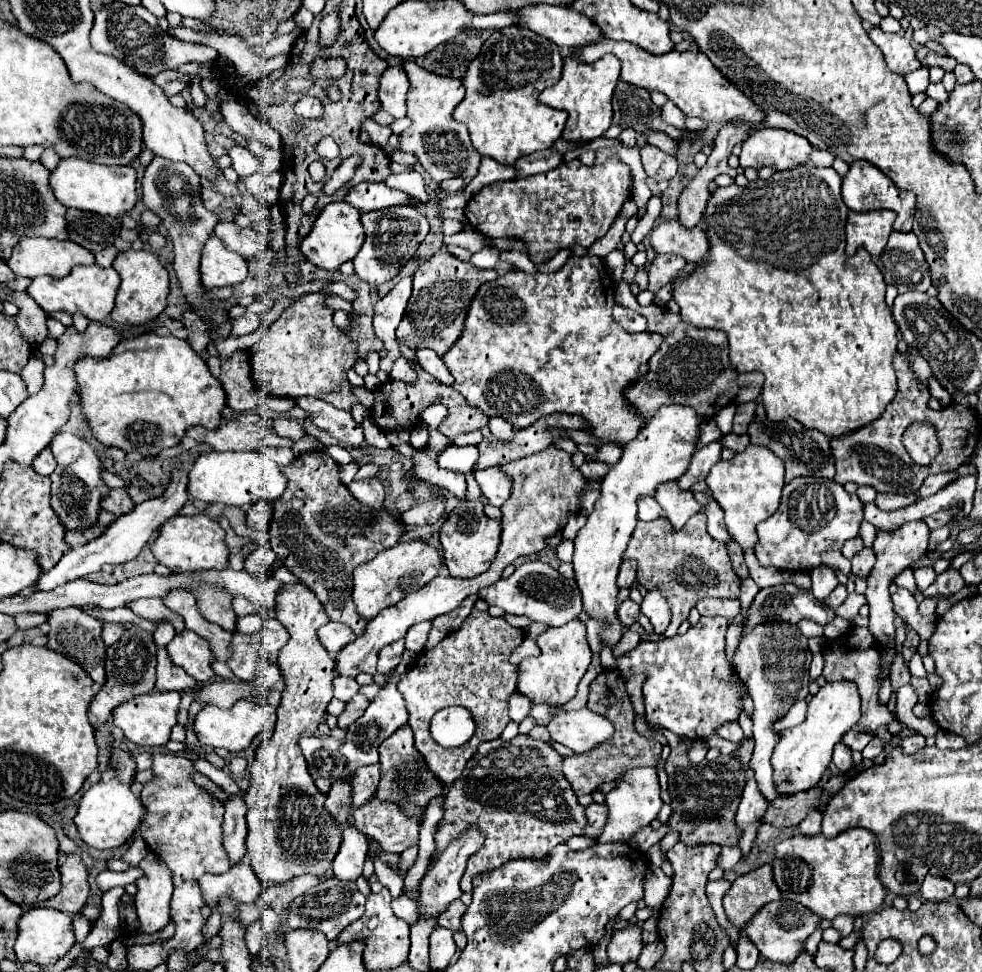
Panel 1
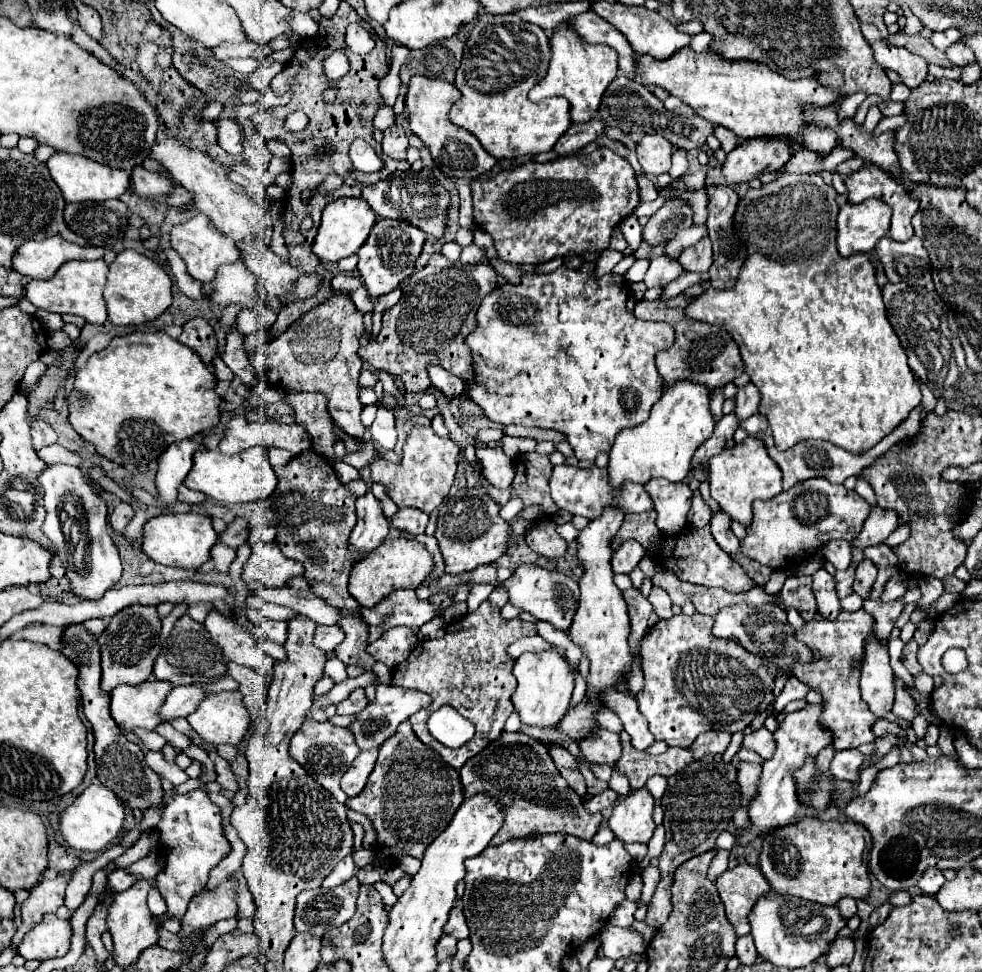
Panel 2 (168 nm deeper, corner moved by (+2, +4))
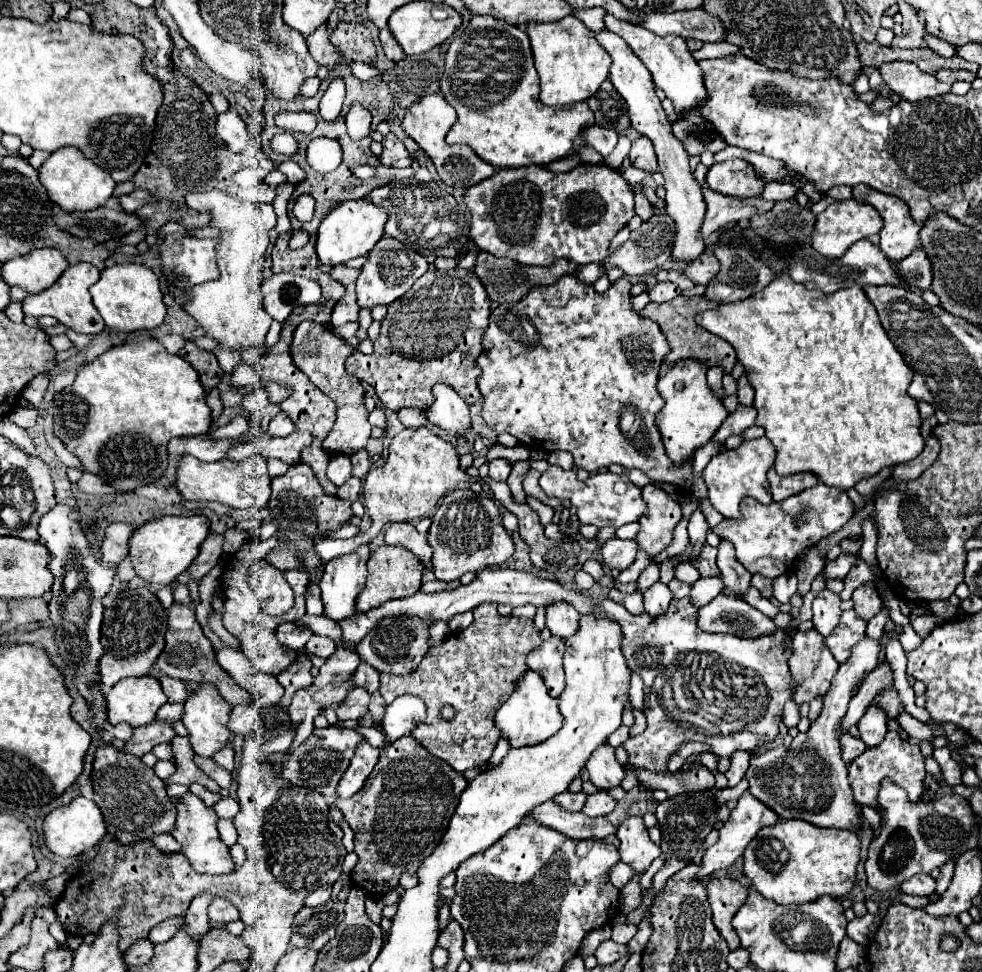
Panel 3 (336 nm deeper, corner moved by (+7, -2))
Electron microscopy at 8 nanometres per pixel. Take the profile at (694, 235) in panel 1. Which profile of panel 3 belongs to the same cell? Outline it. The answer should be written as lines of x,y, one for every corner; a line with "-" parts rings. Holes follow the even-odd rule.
702,252
696,260
690,260
684,268
684,274
690,280
694,280
696,284
704,284
704,286
716,276
716,272
718,272
718,260
708,252

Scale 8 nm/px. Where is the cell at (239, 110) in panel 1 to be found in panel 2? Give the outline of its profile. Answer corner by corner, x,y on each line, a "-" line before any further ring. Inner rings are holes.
269,140
269,142
267,142
267,146
269,146
269,150
271,150
271,154
273,154
273,156
285,158
285,160
289,162
289,158
291,158
291,150
287,148
287,144
285,144
285,142
281,142
281,140

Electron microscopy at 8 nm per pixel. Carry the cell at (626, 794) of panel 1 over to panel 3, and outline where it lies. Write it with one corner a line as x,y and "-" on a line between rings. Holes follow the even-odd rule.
640,814
636,816
626,816
618,830
616,836
620,840
620,858
622,862
630,864
636,872
644,872
654,858
658,858
660,846
656,846
650,836
648,836
648,828
644,826
644,820

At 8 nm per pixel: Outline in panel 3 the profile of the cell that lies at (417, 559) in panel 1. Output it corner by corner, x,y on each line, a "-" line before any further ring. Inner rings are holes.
382,546
376,552
370,554
368,560
368,578
366,586
356,598
356,612
368,612
376,608
378,604
384,604
386,600
400,598
400,596
412,596
420,590
420,578
422,578
422,562
406,548
402,546

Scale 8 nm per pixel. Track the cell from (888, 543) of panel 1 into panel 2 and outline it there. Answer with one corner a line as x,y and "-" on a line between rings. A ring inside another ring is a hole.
867,638
867,656
861,668
861,698
869,704
869,710
877,718
885,718
893,706
893,670
889,666
887,646
877,642
875,638

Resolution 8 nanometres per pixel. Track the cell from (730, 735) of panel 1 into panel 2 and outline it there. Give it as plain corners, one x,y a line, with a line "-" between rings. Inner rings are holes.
711,730
707,734
699,734
695,744
691,744
691,752
693,752
695,760
703,758
705,754
723,754
725,748
729,746
729,742
731,742
731,734
729,732

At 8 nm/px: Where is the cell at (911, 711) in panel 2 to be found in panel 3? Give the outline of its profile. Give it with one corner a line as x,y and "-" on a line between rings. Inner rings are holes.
902,712
902,714
898,716
898,724
900,724
900,726
910,734
910,738
914,738
914,740
928,740
928,742
934,740
932,730
930,730
924,722
920,722
920,720
916,720
914,716
910,716
908,712

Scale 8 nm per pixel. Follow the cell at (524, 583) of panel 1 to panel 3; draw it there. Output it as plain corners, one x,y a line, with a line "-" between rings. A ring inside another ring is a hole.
558,600
558,602
544,606
544,610
546,610
546,626
554,636
566,638
578,630
578,616
580,614
574,612
572,604

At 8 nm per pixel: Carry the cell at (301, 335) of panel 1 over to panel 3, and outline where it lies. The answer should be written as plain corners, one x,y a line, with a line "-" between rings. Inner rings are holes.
304,320
298,324
292,346
290,346
292,362
310,378
310,382
314,382
322,392
326,392
326,396
330,396
338,406
336,422
324,440
326,452
342,452
348,456
366,446
370,438
370,428
372,428
368,422
368,410
364,406
364,388
356,376
346,372
346,366
344,366
346,358
352,352
354,348
348,346
346,340
338,338
332,332
332,328
312,320

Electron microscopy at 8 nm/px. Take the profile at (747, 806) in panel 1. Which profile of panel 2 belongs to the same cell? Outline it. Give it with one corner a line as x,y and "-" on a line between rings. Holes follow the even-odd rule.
737,762
737,782
741,786
741,794
745,796
745,802
749,802
755,796
755,786
759,782
761,764
757,762

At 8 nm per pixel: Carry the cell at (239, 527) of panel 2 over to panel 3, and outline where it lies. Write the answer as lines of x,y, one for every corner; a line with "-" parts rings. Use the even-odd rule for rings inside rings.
210,534
204,540
204,544
200,548
200,554
196,556
188,574
192,574
196,580
200,580
206,572
210,572
216,566
220,554
222,554
222,544
224,544
224,534

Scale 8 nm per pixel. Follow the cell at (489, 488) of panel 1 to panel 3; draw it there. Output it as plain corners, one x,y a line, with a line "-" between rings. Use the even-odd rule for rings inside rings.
496,458
490,462
490,478
492,480
500,480
500,482
506,482
508,480
508,474
510,474
510,464
508,460
502,460
502,458

